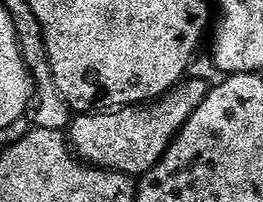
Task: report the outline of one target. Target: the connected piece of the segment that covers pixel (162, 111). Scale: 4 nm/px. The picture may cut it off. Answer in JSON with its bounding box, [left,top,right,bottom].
[69,80,208,179]

